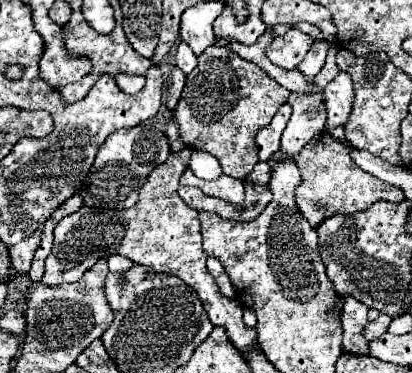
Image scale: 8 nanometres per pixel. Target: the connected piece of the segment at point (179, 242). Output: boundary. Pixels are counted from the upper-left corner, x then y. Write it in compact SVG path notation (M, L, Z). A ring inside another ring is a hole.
M190 148L170 152L168 160L158 164L148 174L144 188L140 190L138 204L128 210L102 210L82 206L78 212L64 216L54 228L52 252L46 258L46 270L40 284L60 286L64 282L78 282L82 274L94 266L98 258L110 254L122 254L136 264L152 266L156 272L178 276L200 296L208 318L216 326L224 326L230 342L240 352L252 352L258 346L256 328L248 328L242 322L242 306L238 300L224 298L214 284L214 278L206 270L206 254L202 250L198 212L186 208L178 196L178 180L190 162Z

